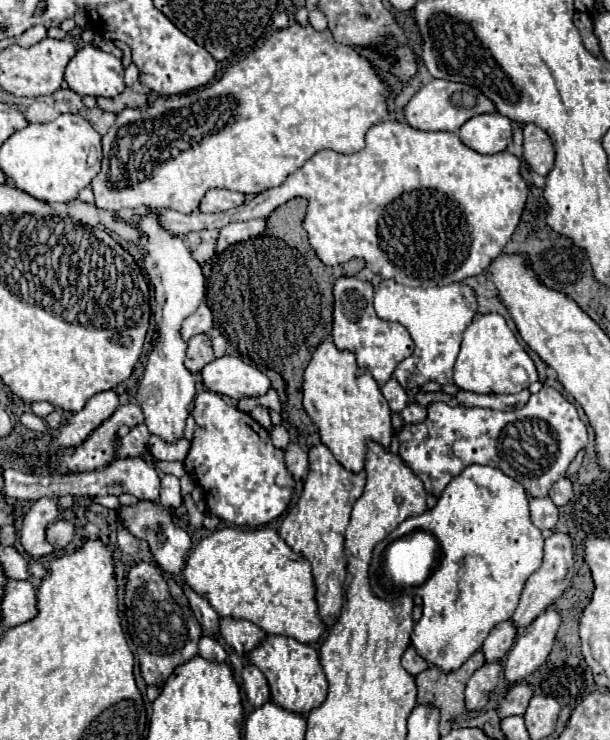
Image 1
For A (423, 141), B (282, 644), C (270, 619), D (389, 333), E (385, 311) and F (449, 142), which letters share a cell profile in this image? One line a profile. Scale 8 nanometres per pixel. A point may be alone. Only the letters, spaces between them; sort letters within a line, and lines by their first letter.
A F
B
C
D
E

